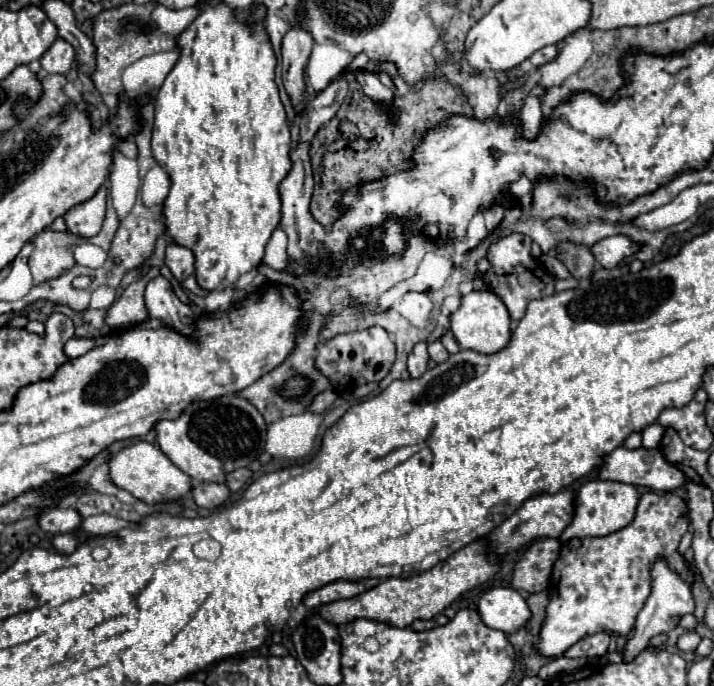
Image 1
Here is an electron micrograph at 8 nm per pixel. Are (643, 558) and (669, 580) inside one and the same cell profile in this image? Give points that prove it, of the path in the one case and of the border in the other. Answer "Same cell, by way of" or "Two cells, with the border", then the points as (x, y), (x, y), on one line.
Two cells, with the border (642, 609), (651, 593), (652, 578), (650, 571), (658, 557), (664, 557), (668, 561), (668, 565), (686, 583), (691, 584)

